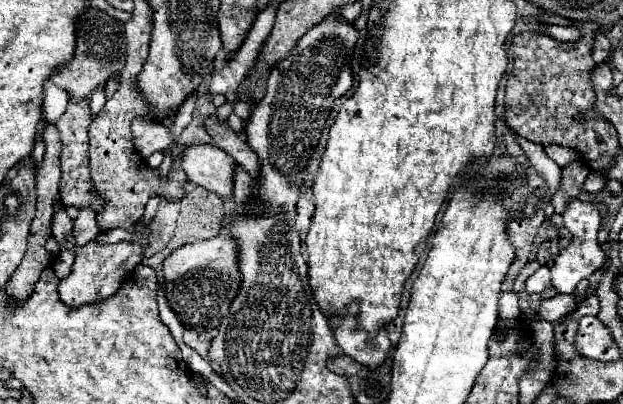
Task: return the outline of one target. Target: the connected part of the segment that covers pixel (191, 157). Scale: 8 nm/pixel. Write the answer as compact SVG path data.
M210 144L186 146L182 152L182 170L190 182L218 192L222 198L232 194L234 160L220 148Z

